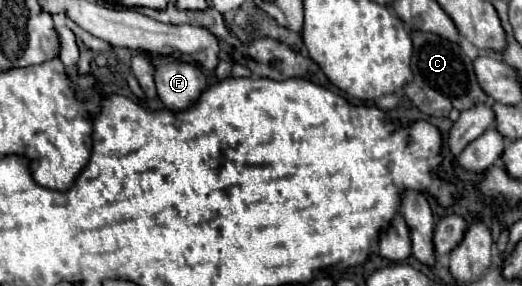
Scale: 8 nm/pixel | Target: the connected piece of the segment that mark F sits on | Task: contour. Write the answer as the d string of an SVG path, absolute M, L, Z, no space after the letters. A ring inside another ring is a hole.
M148 51L144 55L150 57L158 97L168 109L180 111L190 107L206 87L206 77L196 63L180 61L174 55L154 55Z

